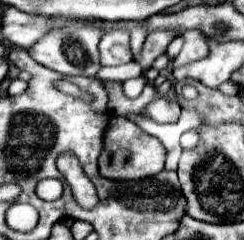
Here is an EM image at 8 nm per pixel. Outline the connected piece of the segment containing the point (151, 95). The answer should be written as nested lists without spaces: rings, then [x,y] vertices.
[[[103,82],[108,93],[108,110],[113,115],[125,116],[128,113],[144,113],[144,109],[158,97],[154,86],[146,85],[138,99],[127,98],[122,91],[121,82]]]

